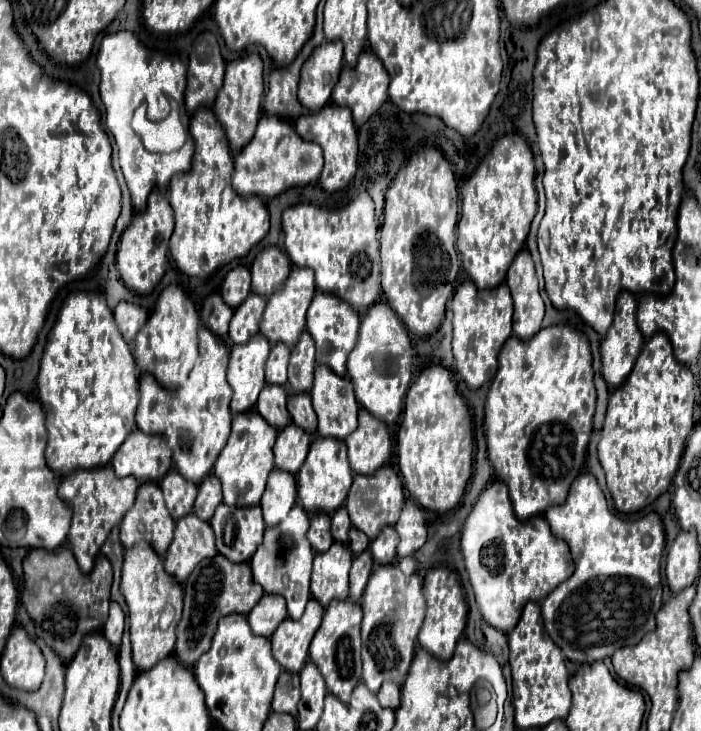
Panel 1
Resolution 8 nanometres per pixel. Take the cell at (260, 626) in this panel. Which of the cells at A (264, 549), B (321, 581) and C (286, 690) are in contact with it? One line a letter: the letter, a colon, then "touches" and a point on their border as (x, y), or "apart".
A: touches (283, 600)
B: apart
C: apart

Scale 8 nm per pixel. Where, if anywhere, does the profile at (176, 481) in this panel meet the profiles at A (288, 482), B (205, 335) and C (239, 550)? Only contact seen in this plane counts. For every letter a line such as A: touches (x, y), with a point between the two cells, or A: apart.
A: apart
B: touches (185, 477)
C: apart

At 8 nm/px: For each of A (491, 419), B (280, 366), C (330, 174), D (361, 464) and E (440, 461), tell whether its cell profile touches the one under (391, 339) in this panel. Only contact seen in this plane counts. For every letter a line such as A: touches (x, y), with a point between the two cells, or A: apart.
A: apart
B: apart
C: apart
D: touches (375, 417)
E: touches (405, 397)

